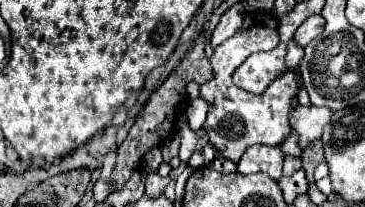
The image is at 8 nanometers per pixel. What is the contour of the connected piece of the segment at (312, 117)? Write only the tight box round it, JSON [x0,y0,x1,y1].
[289,105,331,151]

